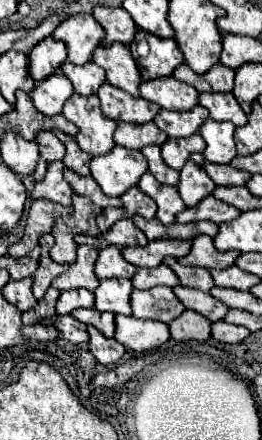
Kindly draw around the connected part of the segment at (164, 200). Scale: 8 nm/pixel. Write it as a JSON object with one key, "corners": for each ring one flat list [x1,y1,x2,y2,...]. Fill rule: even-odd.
{"corners":[[146,173,140,183,140,191,144,191,148,197,152,197,158,205,156,219,160,219,164,225,176,223,176,215,186,209,186,203,180,199,176,187,166,187,154,179,154,175]]}

